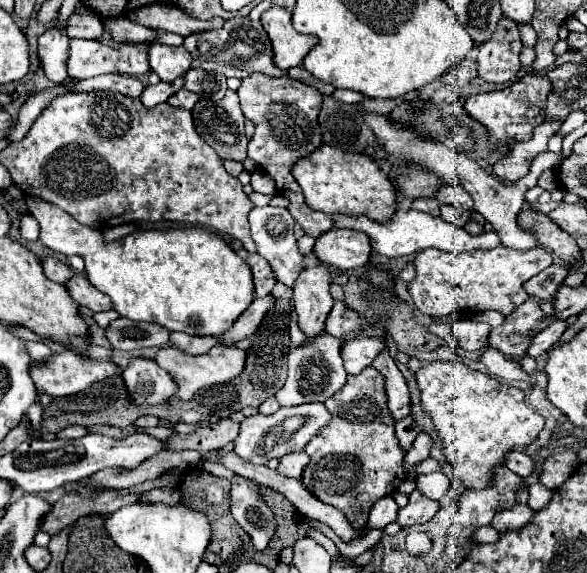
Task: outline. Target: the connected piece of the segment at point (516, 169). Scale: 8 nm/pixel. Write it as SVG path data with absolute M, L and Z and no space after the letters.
M541 123L533 129L529 141L513 141L507 145L507 155L493 165L493 173L503 181L517 181L525 177L533 165L533 157L547 151L547 141L561 127L561 123Z

